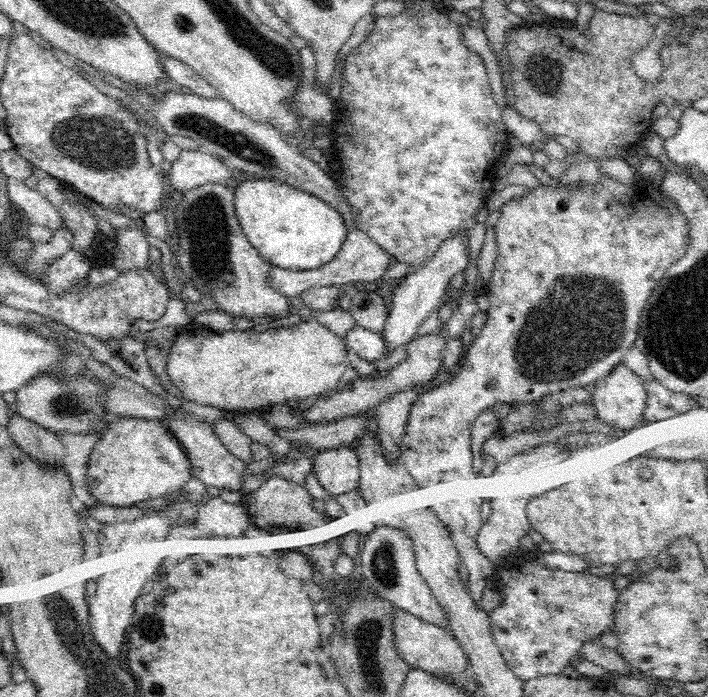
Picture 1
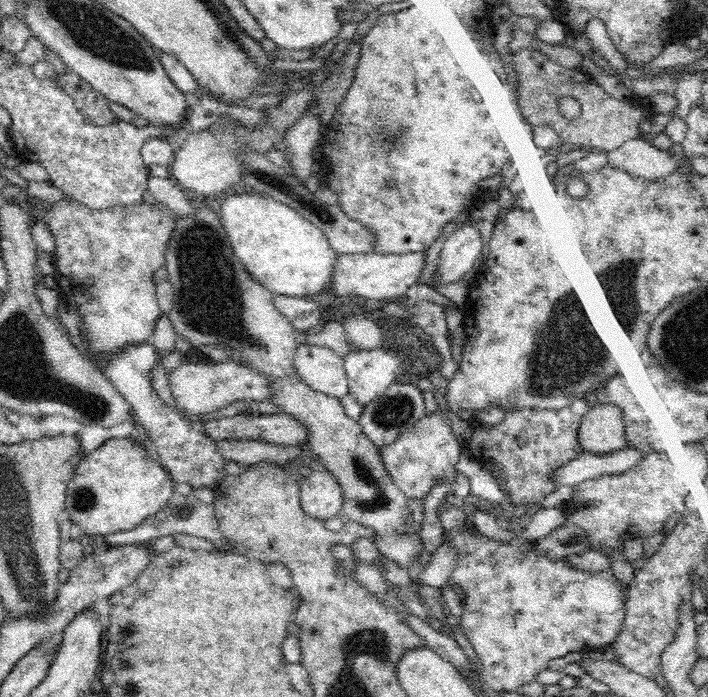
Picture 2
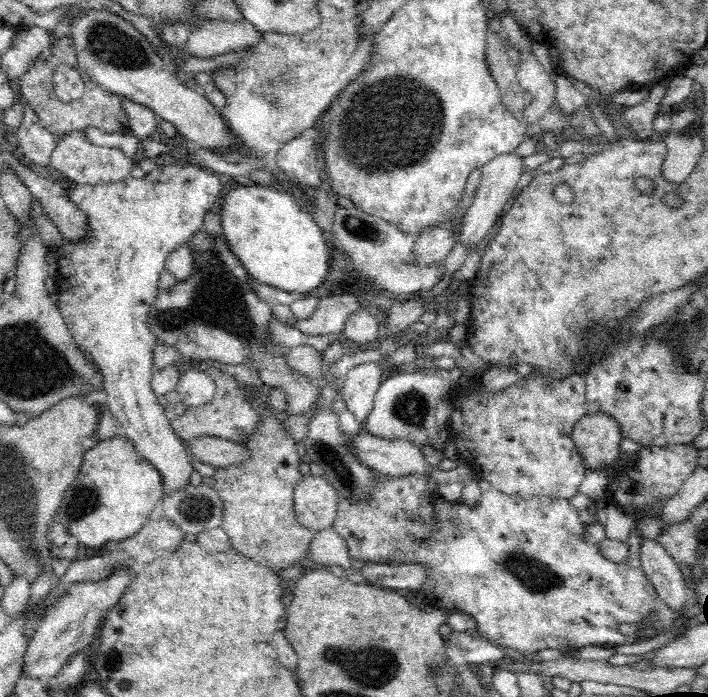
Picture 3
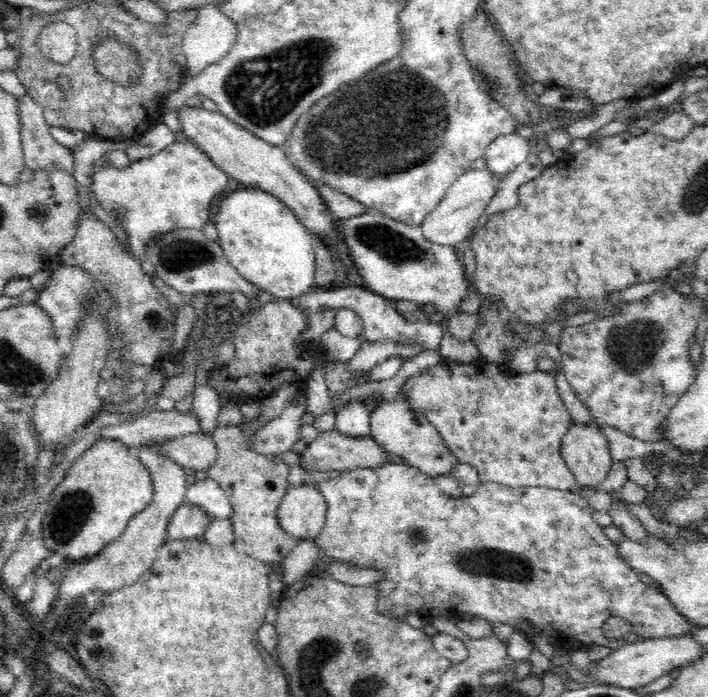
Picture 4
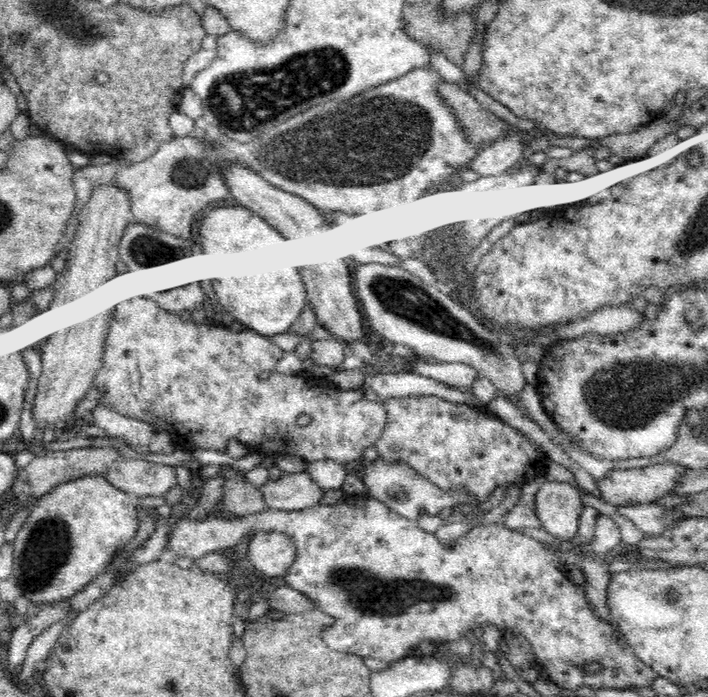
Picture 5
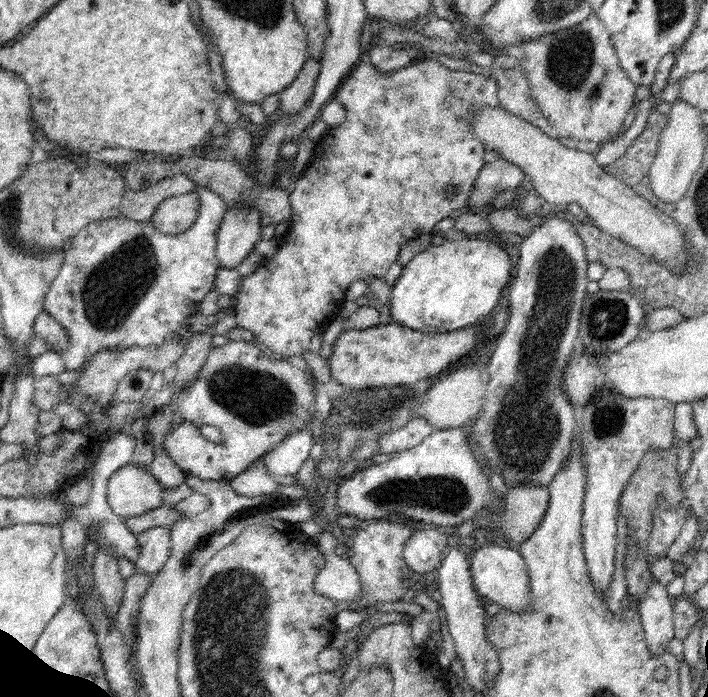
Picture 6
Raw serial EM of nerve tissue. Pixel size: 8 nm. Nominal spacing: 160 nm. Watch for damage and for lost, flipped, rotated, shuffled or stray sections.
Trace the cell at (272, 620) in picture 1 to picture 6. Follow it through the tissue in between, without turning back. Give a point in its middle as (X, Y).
(118, 64)

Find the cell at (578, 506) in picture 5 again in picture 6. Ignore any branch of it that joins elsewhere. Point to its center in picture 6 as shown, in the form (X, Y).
(132, 491)

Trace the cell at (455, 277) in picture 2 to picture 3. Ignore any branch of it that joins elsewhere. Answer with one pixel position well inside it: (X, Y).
(500, 176)

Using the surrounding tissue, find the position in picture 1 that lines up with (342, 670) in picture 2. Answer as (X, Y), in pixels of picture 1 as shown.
(357, 664)

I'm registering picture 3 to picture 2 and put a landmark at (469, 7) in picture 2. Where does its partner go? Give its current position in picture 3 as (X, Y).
(461, 12)

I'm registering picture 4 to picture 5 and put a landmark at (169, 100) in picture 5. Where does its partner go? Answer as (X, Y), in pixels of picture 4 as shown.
(176, 87)

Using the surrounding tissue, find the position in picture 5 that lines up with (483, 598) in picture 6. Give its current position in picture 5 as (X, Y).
(537, 137)

